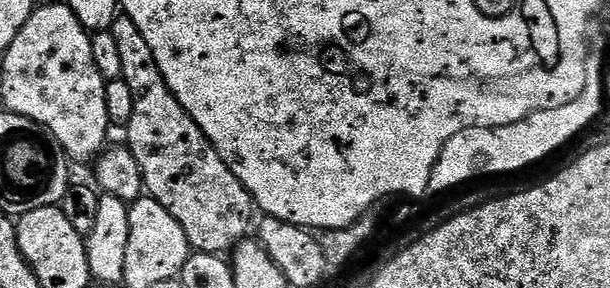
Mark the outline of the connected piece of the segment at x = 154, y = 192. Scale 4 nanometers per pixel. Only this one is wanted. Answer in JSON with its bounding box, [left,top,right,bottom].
[109,16,256,255]

